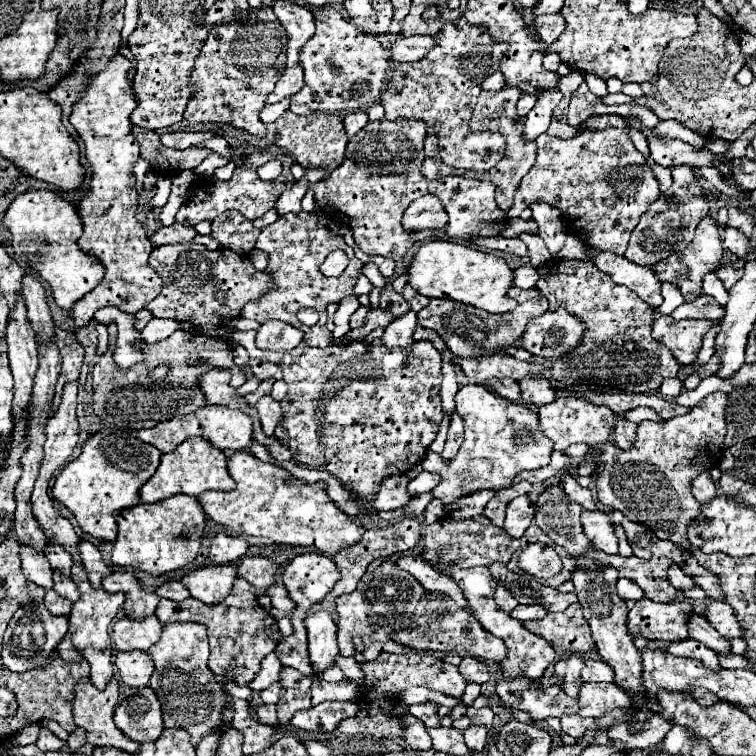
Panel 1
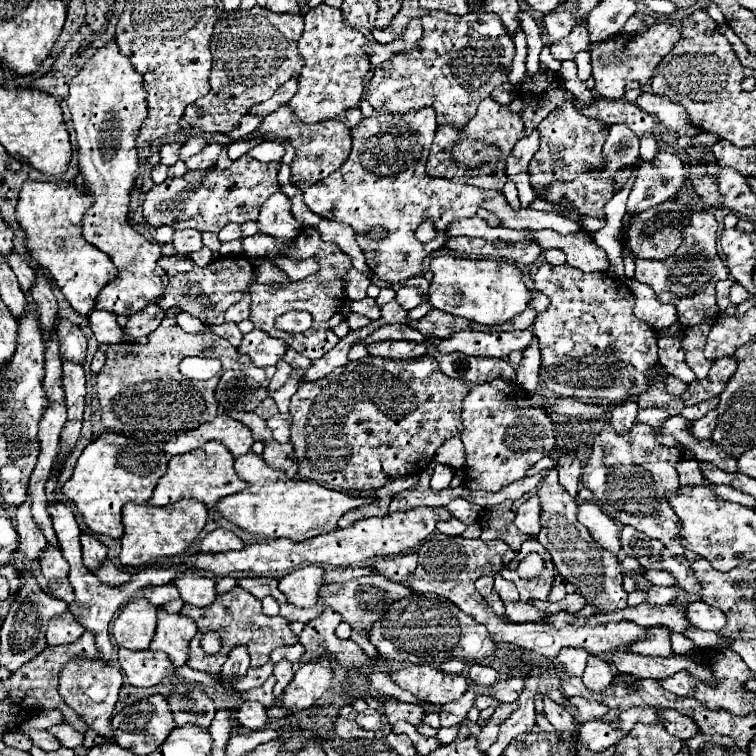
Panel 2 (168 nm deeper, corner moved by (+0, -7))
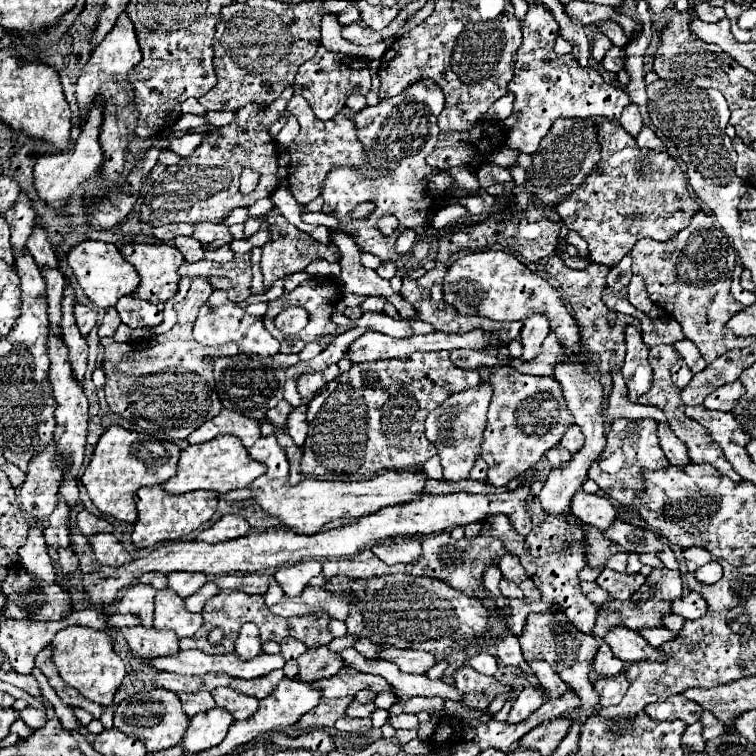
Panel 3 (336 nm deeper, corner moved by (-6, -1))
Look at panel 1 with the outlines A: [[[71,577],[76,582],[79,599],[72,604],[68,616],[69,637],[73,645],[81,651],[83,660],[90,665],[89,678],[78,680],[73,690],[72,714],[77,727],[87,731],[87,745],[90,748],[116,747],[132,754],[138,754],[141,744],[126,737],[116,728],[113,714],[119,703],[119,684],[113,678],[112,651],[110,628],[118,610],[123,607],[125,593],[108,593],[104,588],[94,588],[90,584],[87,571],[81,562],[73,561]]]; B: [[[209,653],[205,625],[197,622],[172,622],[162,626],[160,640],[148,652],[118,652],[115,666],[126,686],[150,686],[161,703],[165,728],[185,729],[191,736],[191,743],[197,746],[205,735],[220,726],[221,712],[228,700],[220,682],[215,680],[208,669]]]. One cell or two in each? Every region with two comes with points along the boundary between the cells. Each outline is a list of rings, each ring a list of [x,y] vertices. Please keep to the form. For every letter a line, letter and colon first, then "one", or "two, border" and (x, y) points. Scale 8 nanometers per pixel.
A: two, border (89, 677), (100, 689), (112, 678)
B: two, border (146, 652), (151, 657), (154, 665), (153, 672), (149, 677), (149, 685)

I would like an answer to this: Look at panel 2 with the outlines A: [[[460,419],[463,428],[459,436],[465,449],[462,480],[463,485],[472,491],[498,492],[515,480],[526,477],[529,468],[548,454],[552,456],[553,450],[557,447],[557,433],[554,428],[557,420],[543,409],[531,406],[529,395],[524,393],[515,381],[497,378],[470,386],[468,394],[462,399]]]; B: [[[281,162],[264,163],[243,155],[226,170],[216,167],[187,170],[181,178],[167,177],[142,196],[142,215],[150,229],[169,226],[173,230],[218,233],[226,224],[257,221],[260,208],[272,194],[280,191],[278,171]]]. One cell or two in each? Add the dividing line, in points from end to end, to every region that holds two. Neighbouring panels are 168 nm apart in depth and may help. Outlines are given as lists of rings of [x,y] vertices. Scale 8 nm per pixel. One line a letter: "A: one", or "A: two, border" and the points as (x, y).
A: one
B: one

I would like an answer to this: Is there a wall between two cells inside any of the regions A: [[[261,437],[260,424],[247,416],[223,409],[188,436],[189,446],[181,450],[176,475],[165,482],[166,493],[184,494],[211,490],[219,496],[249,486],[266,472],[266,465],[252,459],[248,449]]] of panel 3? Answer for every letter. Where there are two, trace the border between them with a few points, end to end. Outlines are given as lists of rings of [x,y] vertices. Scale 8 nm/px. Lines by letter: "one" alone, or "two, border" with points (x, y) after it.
A: two, border (190, 445), (203, 443), (216, 435), (233, 434), (247, 449)

